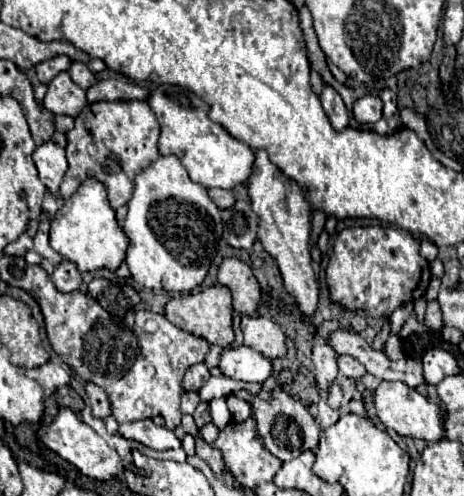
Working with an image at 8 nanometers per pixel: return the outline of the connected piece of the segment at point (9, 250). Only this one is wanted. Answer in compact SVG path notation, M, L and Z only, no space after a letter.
M23 232L15 242L11 242L11 244L7 244L5 246L5 254L9 254L9 256L25 256L25 252L27 250L31 250L33 248L33 240Z

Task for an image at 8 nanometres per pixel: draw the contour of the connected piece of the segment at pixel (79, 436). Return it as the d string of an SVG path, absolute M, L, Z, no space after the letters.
M61 408L59 414L57 414L57 418L49 426L45 426L45 430L39 432L39 434L41 434L41 442L45 446L49 446L53 452L57 452L63 460L67 460L73 466L77 466L89 478L95 478L95 480L111 480L119 472L135 470L132 460L133 450L131 450L129 456L121 458L119 452L115 452L111 446L107 446L107 442L93 428L89 428L85 422L81 422L77 418L77 414L73 410L69 410L69 408Z

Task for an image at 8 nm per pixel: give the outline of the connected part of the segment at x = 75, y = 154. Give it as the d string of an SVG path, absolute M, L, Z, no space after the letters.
M117 100L93 102L75 118L73 130L67 132L67 162L69 170L61 182L61 198L69 198L79 188L79 178L97 178L107 188L109 204L113 210L127 204L133 194L133 176L141 166L151 162L149 156L157 154L159 124L147 102Z

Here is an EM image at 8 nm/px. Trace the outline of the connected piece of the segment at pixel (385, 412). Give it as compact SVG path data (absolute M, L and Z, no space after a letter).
M381 382L373 396L377 418L385 424L385 428L395 430L399 436L411 436L435 442L443 438L443 422L439 414L439 406L431 404L425 396L421 396L415 388L405 386L403 382Z

